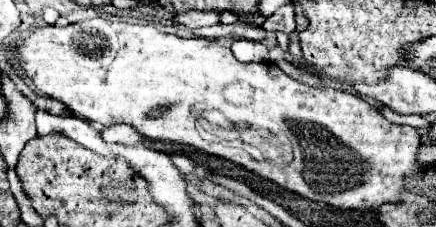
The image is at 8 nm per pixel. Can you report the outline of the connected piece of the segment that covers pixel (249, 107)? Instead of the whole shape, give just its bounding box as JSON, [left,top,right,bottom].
[16,18,420,210]

